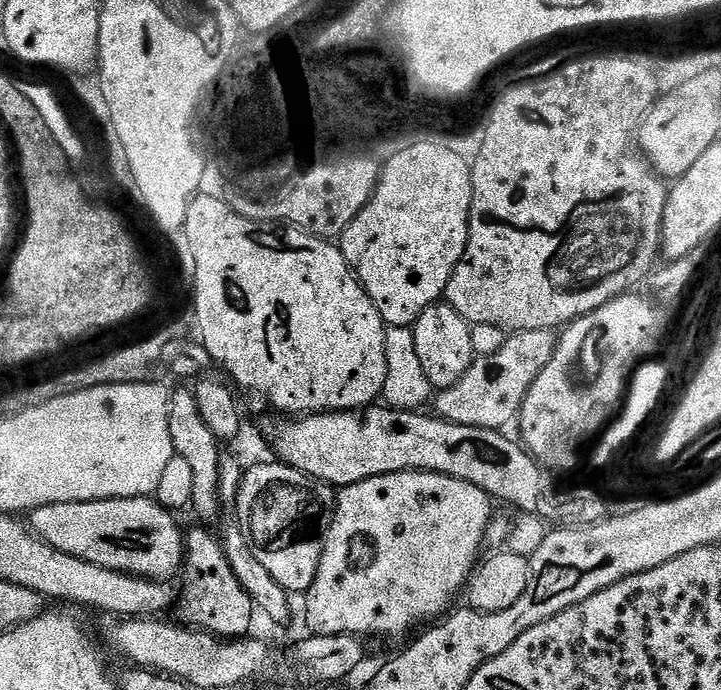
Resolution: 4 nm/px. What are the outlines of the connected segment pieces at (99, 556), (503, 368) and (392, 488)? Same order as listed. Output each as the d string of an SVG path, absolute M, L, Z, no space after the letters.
M147 496L47 504L32 509L30 519L31 531L42 542L106 570L167 581L181 571L184 562L185 533L176 525L177 517Z
M550 328L511 333L498 354L477 356L470 370L466 370L466 374L462 374L454 386L435 393L435 415L458 426L502 429L510 419L519 417L520 407L530 386L534 386L538 374L546 370L546 362L554 358L557 339L557 333Z
M395 472L382 474L374 478L366 478L366 482L354 482L350 486L336 492L336 508L332 512L332 521L324 535L322 558L318 562L318 574L308 588L304 600L304 616L308 619L308 632L314 636L400 636L411 628L419 629L437 618L443 617L453 607L456 595L461 595L467 585L468 577L472 575L481 555L480 548L484 544L484 531L488 521L494 515L494 501L478 486L470 482L462 482L458 478L443 476L437 472Z

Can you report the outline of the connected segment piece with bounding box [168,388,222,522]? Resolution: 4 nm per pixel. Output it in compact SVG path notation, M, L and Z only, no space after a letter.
M191 389L175 390L169 397L168 417L170 418L170 438L174 443L177 456L186 458L190 465L191 477L194 478L194 494L192 495L191 511L196 511L197 521L208 522L222 511L220 495L218 494L218 474L222 459L221 441L217 440L214 433L206 425L196 404L195 396Z

